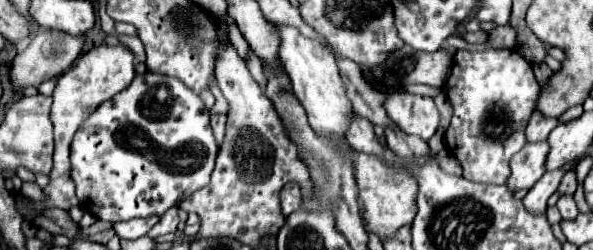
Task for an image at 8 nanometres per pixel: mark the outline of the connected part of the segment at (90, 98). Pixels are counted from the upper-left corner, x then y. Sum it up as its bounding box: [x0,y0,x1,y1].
[38,43,134,211]

